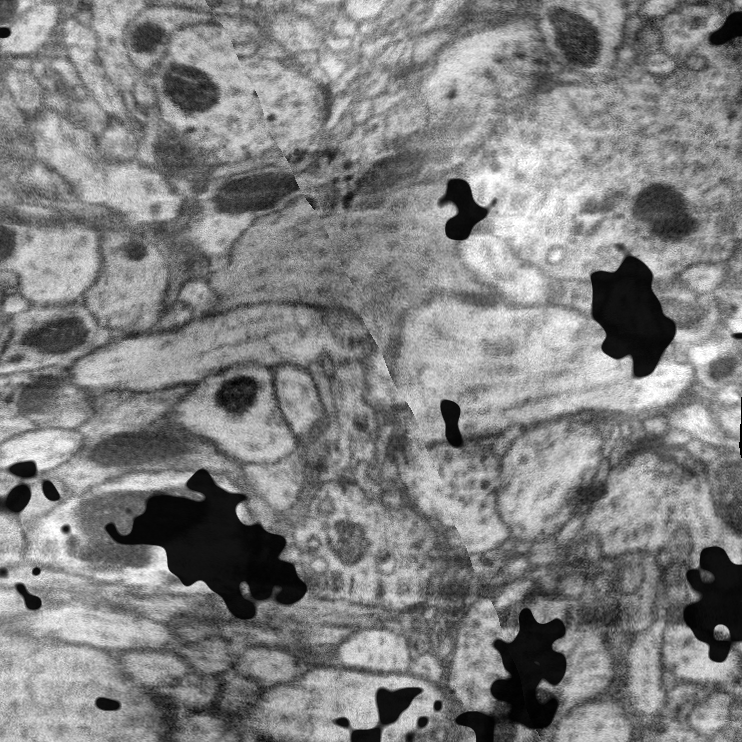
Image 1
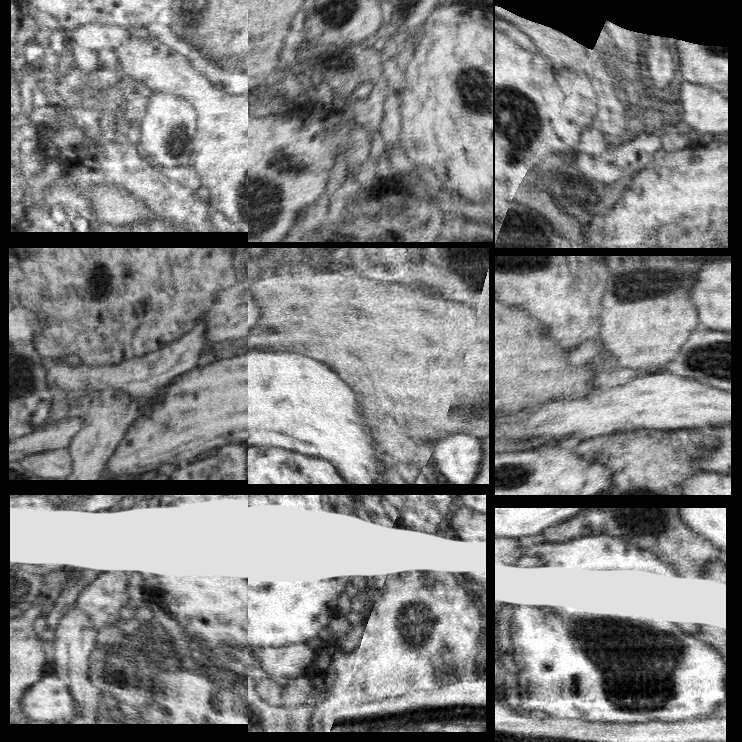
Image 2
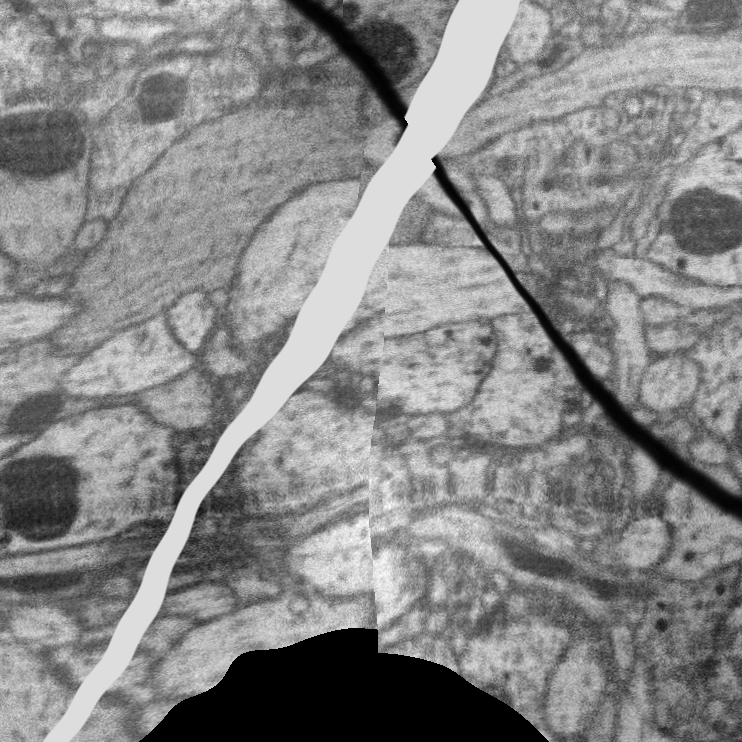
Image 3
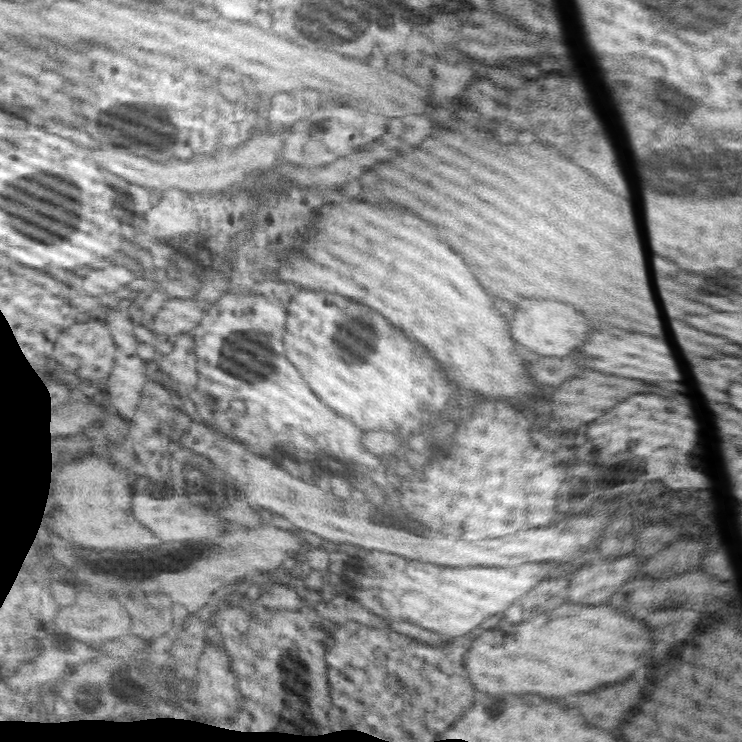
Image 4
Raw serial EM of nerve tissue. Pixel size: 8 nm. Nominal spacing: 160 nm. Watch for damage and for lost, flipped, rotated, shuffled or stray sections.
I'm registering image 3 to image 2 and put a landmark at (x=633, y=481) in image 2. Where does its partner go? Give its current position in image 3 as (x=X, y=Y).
(x=62, y=385)

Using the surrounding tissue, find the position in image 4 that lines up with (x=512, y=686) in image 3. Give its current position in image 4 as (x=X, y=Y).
(x=261, y=652)

